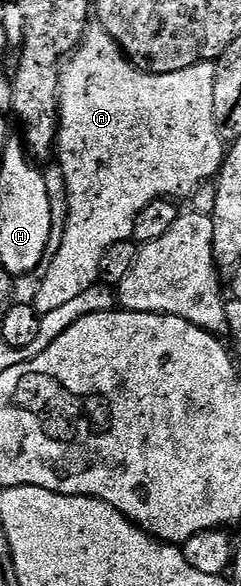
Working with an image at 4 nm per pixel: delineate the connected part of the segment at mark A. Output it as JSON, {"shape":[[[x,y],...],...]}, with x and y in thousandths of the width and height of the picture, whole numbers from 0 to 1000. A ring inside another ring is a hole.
{"shape":[[[390,43],[361,51],[340,65],[340,73],[261,106],[257,118],[241,125],[241,242],[232,246],[232,273],[257,283],[257,305],[274,311],[274,353],[290,362],[274,367],[274,389],[257,394],[257,410],[237,410],[232,427],[187,457],[191,471],[158,490],[158,498],[133,509],[133,522],[162,539],[195,541],[220,531],[274,524],[344,509],[378,495],[394,481],[411,481],[415,445],[448,425],[485,415],[519,415],[556,399],[556,374],[631,343],[651,340],[697,340],[710,343],[755,343],[768,333],[788,333],[834,312],[855,312],[892,304],[921,290],[929,270],[929,246],[913,227],[896,220],[888,188],[880,186],[880,159],[896,138],[896,113],[888,108],[817,108],[780,118],[755,118],[747,125],[680,125],[676,128],[627,128],[618,121],[593,121],[556,113],[535,101],[510,94],[506,85],[448,63],[448,56],[415,44]]]}

